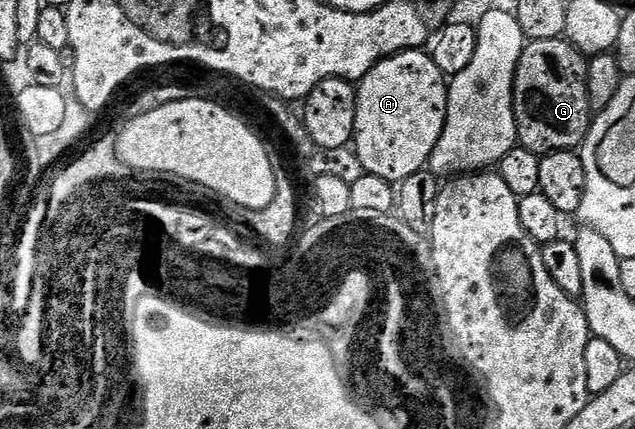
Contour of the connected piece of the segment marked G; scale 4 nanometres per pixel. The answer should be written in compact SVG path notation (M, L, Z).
M564 37L551 41L526 42L513 82L513 112L517 122L517 142L520 146L531 149L539 156L547 155L550 151L580 148L593 124L595 114L587 93L588 68L586 56Z

